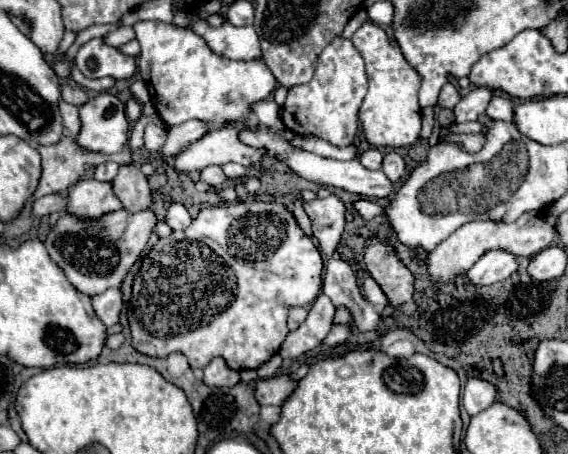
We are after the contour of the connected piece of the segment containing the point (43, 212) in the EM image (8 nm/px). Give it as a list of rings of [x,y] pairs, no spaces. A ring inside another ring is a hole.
[[[49,194],[49,196],[43,196],[39,200],[33,202],[33,214],[35,216],[49,216],[51,212],[61,212],[65,210],[65,204],[67,204],[67,198],[65,196],[59,196],[59,194]]]

